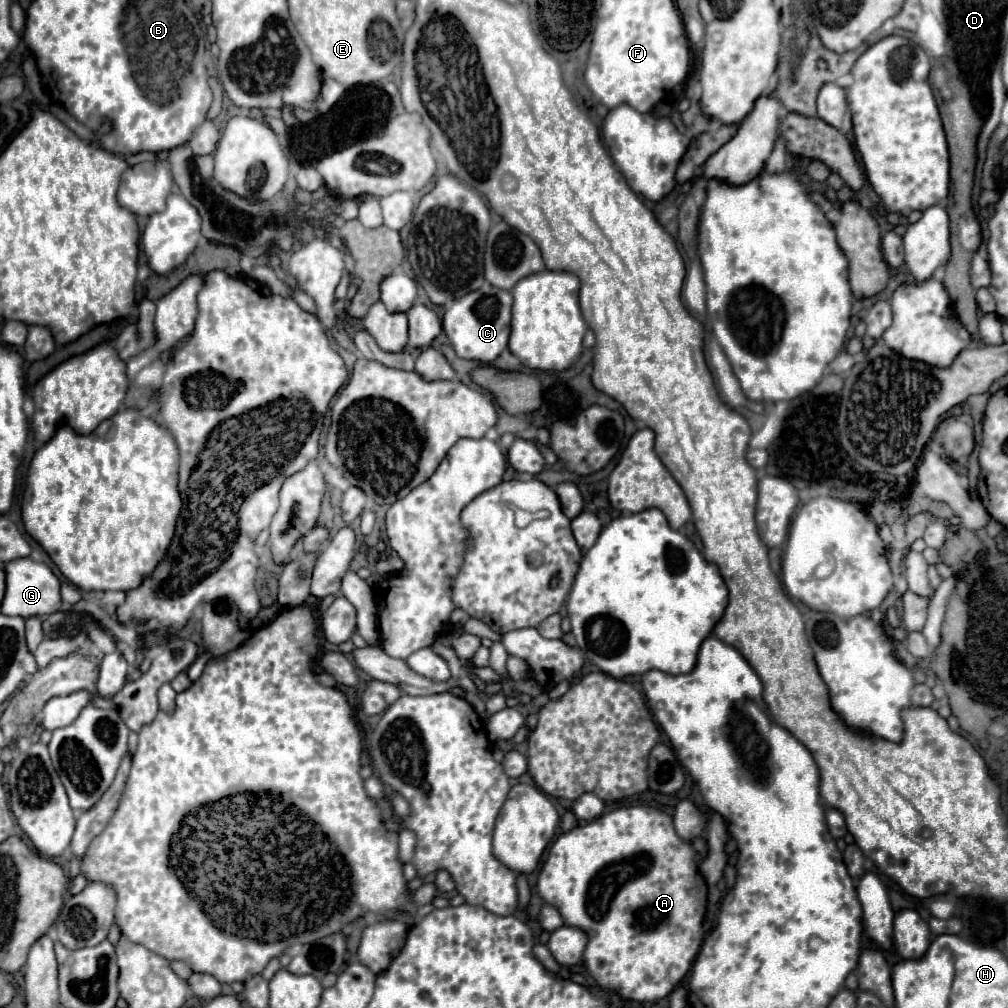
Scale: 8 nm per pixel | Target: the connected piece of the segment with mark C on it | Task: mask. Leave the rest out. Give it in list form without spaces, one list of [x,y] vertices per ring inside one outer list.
[[[484,283],[478,291],[466,293],[456,299],[444,313],[442,327],[458,357],[492,363],[506,347],[510,337],[510,309],[512,309],[512,293],[504,289],[496,289]]]

